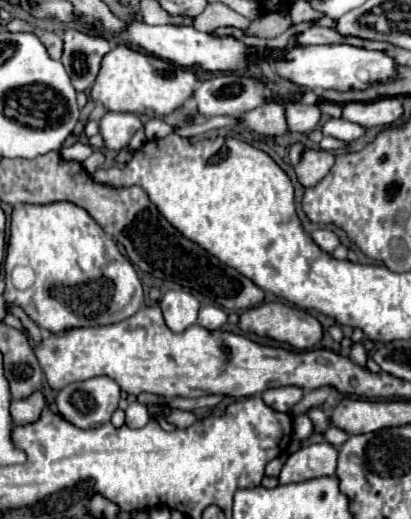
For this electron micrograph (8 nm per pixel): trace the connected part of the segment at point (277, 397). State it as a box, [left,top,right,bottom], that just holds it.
[262,386,302,412]

